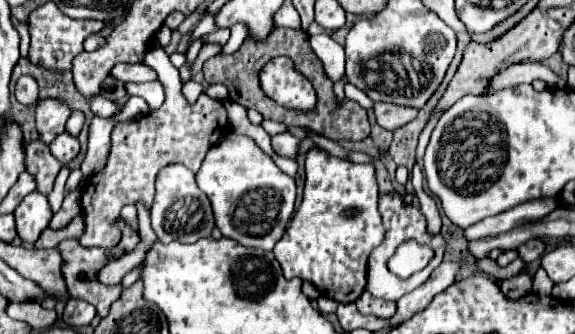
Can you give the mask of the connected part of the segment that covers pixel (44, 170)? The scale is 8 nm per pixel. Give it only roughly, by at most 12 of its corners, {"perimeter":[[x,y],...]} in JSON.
{"perimeter":[[39,139],[25,147],[25,171],[48,195],[63,165]]}

